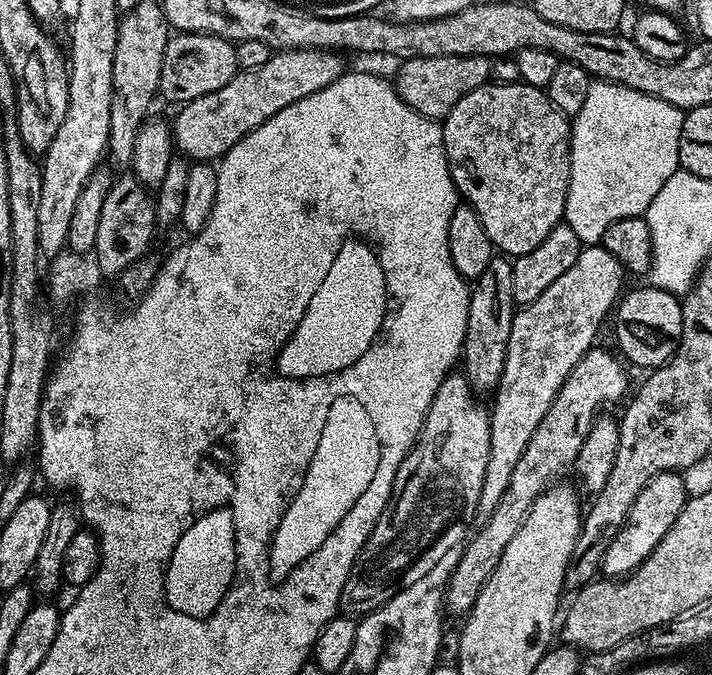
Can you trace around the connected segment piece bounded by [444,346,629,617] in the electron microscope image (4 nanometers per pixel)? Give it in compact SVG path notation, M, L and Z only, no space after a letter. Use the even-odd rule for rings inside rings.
M594 346L578 362L578 366L570 370L566 382L562 382L562 390L558 390L550 410L546 410L546 418L538 422L534 438L526 442L526 450L522 450L522 458L518 458L518 466L514 466L514 474L510 476L510 486L506 486L506 494L500 496L498 506L483 521L484 525L477 530L476 537L474 532L471 539L463 545L458 566L454 566L454 574L450 574L448 586L444 589L444 603L451 615L453 612L454 615L463 617L474 606L482 586L490 578L490 574L494 574L494 566L498 566L502 550L506 550L510 538L518 534L534 502L563 477L560 475L567 468L569 471L575 465L578 450L582 450L586 434L590 434L593 422L603 409L600 407L603 404L612 404L615 400L623 401L629 395L629 369L615 351L607 352L600 347Z

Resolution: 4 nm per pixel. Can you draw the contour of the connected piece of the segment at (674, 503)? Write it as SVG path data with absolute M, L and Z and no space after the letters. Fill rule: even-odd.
M663 472L650 478L650 482L642 486L642 494L634 498L634 506L630 506L630 514L622 530L618 530L614 542L610 542L610 550L606 550L602 569L605 577L629 576L639 564L646 562L646 558L650 558L654 546L658 546L658 542L666 538L666 530L674 526L674 518L678 518L682 506L688 501L690 495L690 489L684 485L684 478L679 472Z

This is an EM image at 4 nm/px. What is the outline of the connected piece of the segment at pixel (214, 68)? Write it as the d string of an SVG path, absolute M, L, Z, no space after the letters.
M181 32L169 39L166 54L162 54L159 95L173 100L176 106L183 106L194 98L202 98L202 94L214 94L214 90L226 86L237 71L236 44L233 41L205 32Z

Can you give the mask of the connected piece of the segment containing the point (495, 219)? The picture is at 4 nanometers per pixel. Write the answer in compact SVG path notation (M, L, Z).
M489 82L483 84L478 90L470 90L470 94L466 94L466 98L462 98L458 102L458 106L454 106L454 110L450 110L450 114L444 117L442 127L444 130L444 153L448 159L448 169L452 175L452 181L456 184L457 193L462 197L463 203L469 204L478 214L478 218L482 218L482 230L486 230L486 234L490 234L493 249L508 258L530 254L530 250L534 250L534 246L538 246L538 242L542 242L542 238L546 238L546 234L550 234L550 230L554 230L554 226L561 223L564 218L564 207L568 201L570 170L572 169L572 134L569 117L561 114L553 106L547 91L543 88L535 88L523 82L515 84Z

